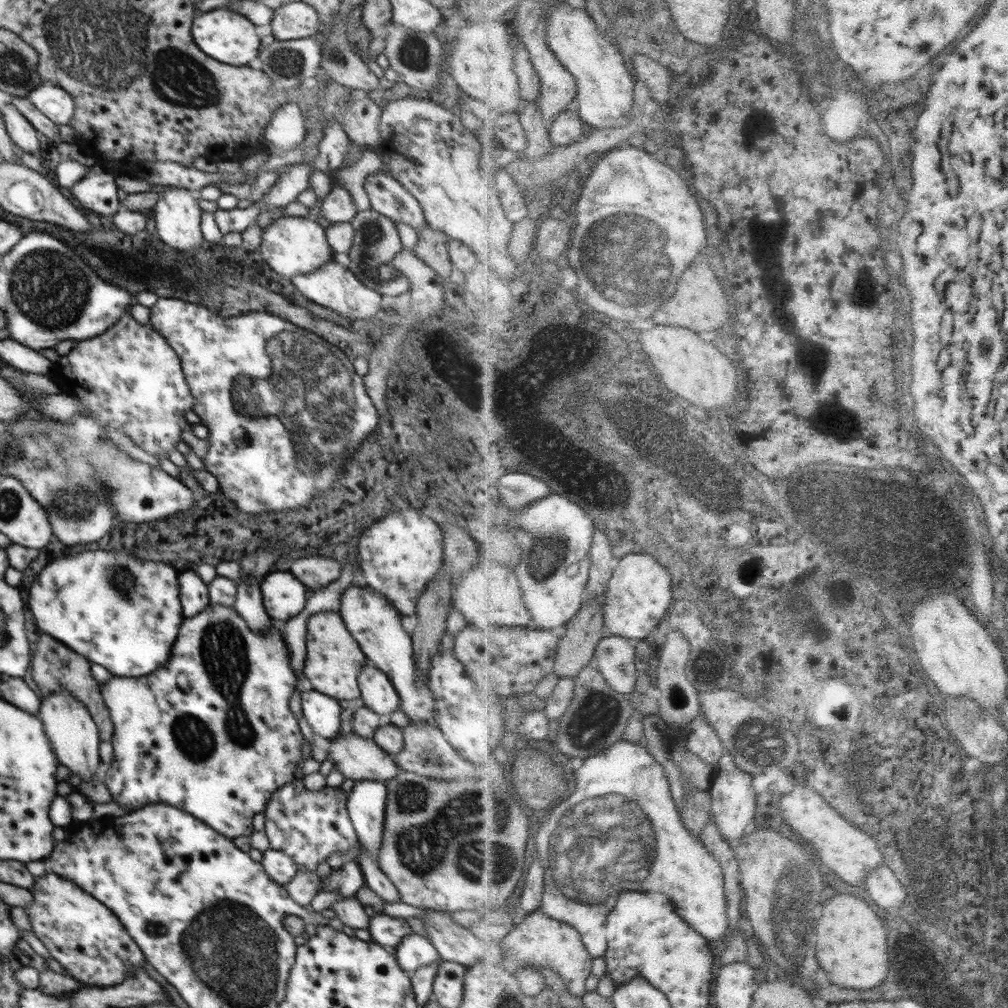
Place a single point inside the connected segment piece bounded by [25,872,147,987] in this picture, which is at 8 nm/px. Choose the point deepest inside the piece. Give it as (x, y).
(82, 934)

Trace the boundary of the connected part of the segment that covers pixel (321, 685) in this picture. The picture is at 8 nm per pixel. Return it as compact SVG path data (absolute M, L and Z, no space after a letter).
M323 612L310 616L306 646L308 646L308 656L306 656L304 672L307 680L312 682L312 686L308 684L310 688L338 701L353 702L356 698L360 698L361 690L357 678L368 658L358 642L354 642L354 638L350 636L350 631L344 626L339 614Z

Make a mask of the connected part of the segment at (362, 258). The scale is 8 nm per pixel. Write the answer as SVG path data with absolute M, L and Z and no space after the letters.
M371 208L357 212L351 220L351 225L355 235L352 248L348 252L351 258L349 270L354 273L354 276L364 286L376 290L382 296L388 294L397 297L407 292L410 288L408 277L391 265L393 258L402 250L397 224Z

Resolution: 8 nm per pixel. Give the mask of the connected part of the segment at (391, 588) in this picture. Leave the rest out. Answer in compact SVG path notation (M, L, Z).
M407 507L386 512L358 538L361 570L368 587L383 594L402 616L417 614L417 600L445 564L443 530L427 511Z

